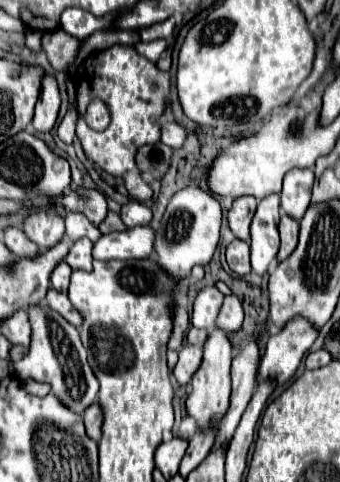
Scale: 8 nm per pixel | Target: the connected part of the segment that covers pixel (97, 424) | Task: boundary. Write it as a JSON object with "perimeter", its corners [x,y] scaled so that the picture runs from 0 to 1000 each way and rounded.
{"perimeter":[[[271,836],[247,853],[247,878],[253,878],[253,898],[288,915],[300,907],[300,844],[294,836]]]}

